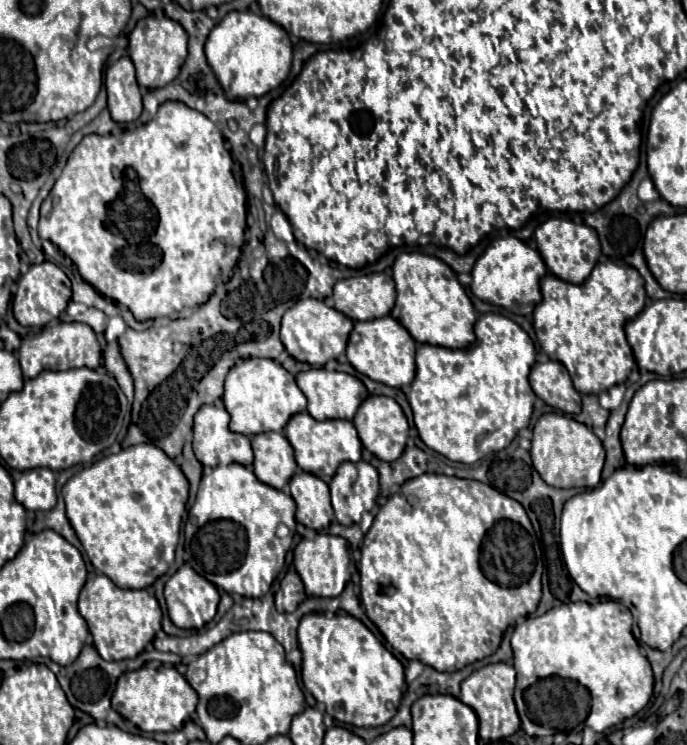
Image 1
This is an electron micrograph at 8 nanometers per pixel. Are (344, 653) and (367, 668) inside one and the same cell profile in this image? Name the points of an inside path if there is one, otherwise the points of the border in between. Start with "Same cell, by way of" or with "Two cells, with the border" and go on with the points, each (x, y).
Same cell, by way of (354, 660)

